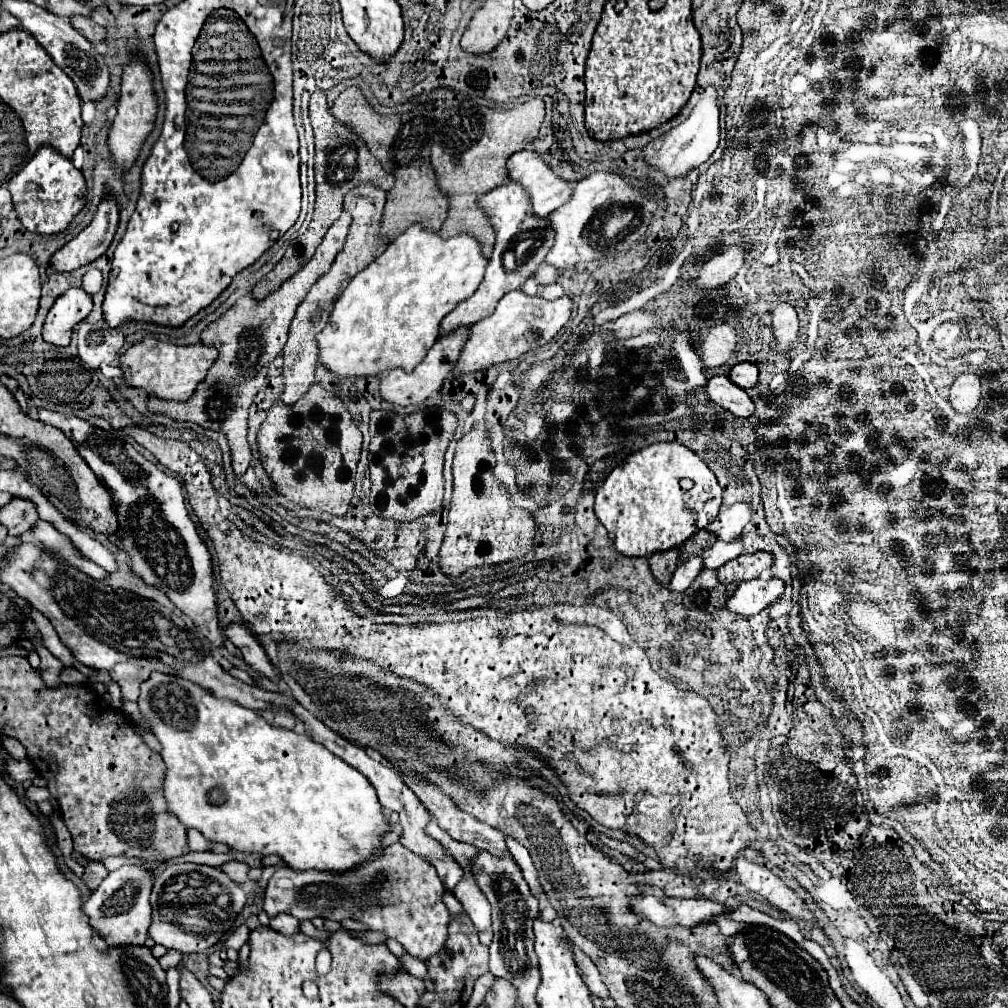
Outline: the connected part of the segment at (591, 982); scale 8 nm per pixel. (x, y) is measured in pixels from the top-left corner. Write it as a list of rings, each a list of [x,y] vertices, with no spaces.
[[[572,946],[572,952],[574,952],[574,960],[576,960],[578,968],[580,968],[580,974],[584,976],[584,982],[586,982],[590,994],[594,994],[594,996],[598,996],[598,998],[602,998],[602,1000],[610,1000],[608,988],[606,988],[606,984],[602,982],[596,964],[594,964],[582,950],[578,950],[576,946]]]

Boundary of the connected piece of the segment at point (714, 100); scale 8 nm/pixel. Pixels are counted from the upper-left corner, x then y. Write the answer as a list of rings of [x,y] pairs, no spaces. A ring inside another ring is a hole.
[[[714,84],[706,86],[702,90],[702,98],[698,100],[698,104],[694,106],[694,110],[690,112],[690,116],[674,126],[670,132],[662,134],[660,138],[656,138],[654,142],[646,144],[644,154],[646,160],[654,166],[658,166],[660,170],[666,172],[668,178],[676,178],[676,176],[684,176],[686,172],[690,172],[692,168],[700,166],[702,162],[706,162],[712,152],[718,146],[718,136],[720,136],[720,126],[718,126],[718,116],[720,116],[720,106],[718,106],[718,88]]]

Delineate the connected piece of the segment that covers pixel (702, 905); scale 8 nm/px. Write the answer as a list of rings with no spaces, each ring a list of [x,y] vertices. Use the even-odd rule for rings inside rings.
[[[638,894],[630,898],[628,910],[644,920],[650,920],[656,926],[684,926],[692,928],[700,922],[712,920],[714,916],[726,912],[726,906],[720,906],[712,900],[684,900],[668,896],[646,896]]]

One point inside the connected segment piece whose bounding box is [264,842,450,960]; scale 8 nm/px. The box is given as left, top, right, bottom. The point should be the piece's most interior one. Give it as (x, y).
(396, 892)

